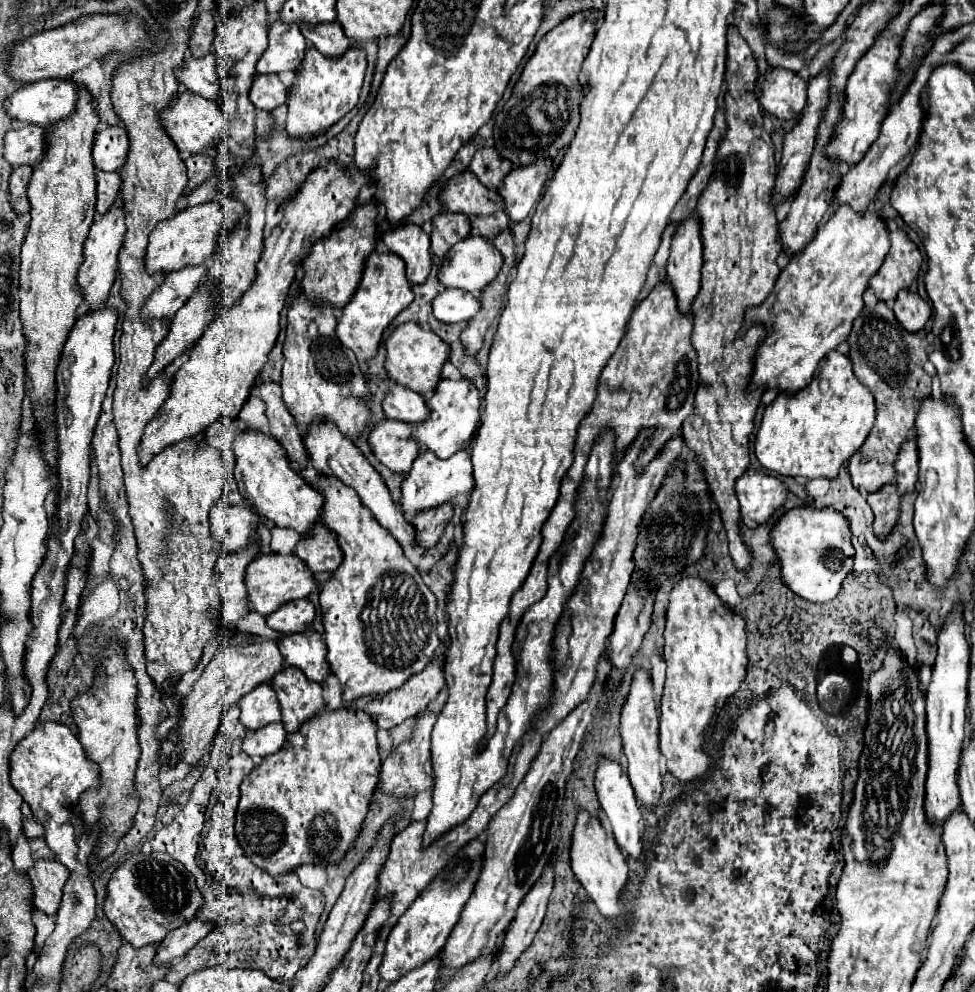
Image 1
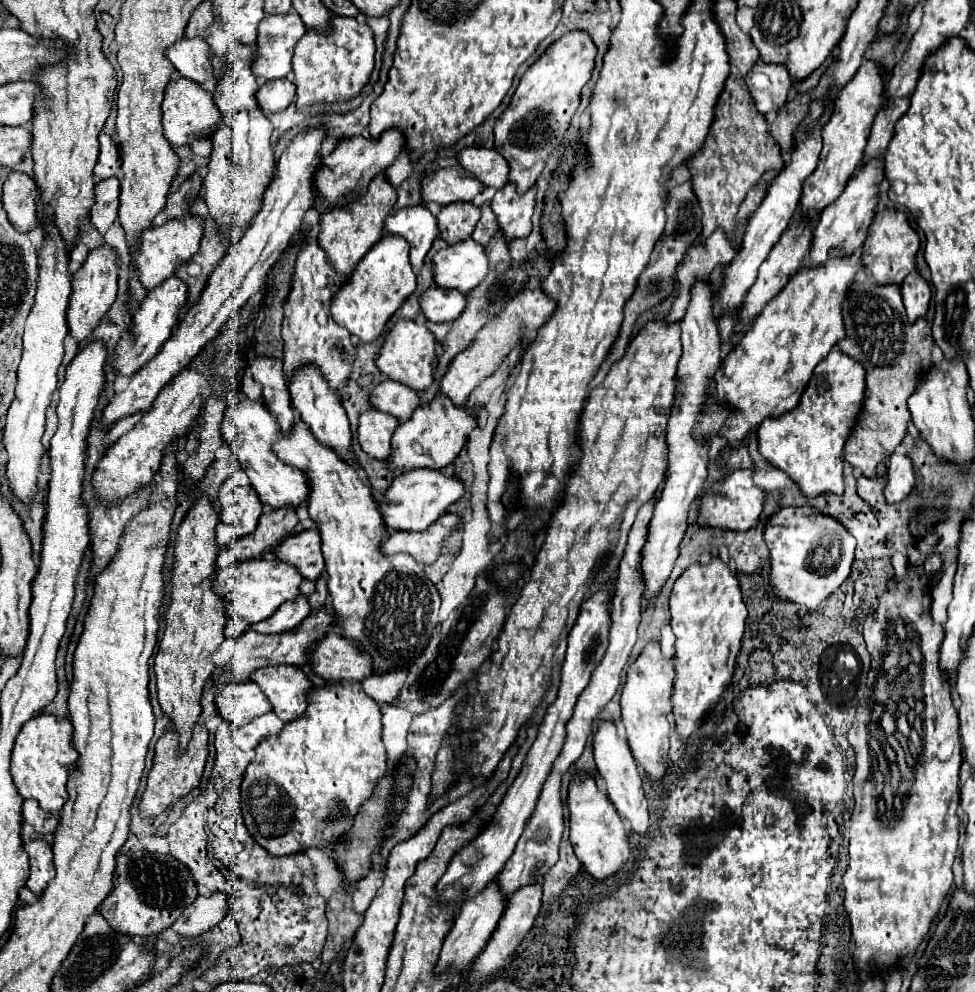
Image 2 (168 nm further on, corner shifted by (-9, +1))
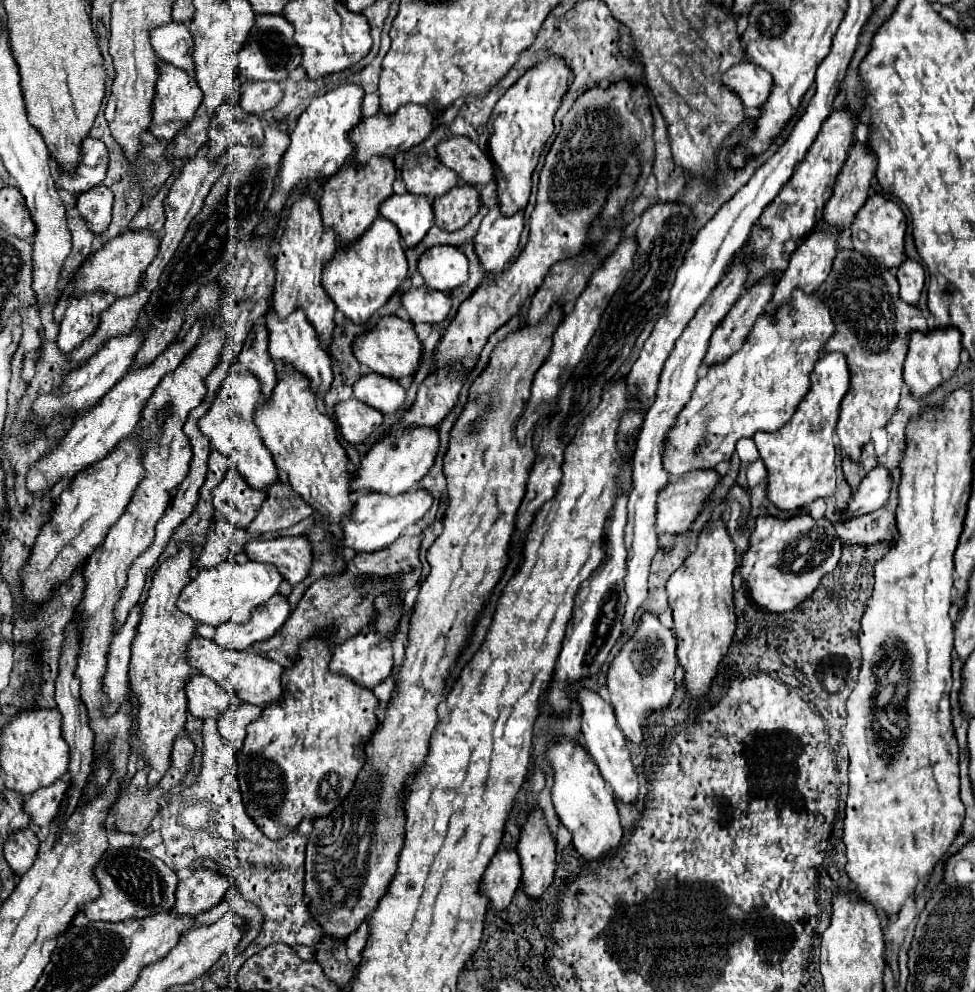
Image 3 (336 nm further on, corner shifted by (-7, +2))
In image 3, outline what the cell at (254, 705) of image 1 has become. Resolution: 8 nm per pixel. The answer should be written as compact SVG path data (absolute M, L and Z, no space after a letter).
M194 675L188 681L186 697L188 697L190 713L200 719L208 719L208 717L216 719L220 717L220 713L224 713L224 709L244 703L226 689L220 689L220 685L216 685L212 679L204 675Z

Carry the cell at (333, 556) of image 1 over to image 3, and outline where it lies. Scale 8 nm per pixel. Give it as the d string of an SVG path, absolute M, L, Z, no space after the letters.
M304 535L252 541L246 545L246 555L252 561L276 565L290 585L298 585L306 579L314 559L312 543Z

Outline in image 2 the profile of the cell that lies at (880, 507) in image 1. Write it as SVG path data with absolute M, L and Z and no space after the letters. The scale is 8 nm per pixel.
M884 464L878 466L878 476L876 478L866 478L866 476L858 476L858 496L862 500L866 500L870 506L878 504L878 502L884 502L882 498L882 486L886 484L886 472L880 472L880 470L886 470Z

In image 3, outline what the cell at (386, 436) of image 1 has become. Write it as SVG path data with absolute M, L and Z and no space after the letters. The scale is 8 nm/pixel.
M348 399L336 405L336 419L342 437L354 445L360 445L372 439L382 429L384 415L376 413L376 409L364 405L362 401Z

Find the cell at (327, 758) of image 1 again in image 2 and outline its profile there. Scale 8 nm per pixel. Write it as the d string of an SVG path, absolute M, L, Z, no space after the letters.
M326 682L322 688L314 686L310 690L310 702L306 712L296 718L294 722L286 722L284 728L280 730L280 734L270 734L266 736L258 746L256 746L256 756L254 760L248 764L246 772L244 772L244 782L240 786L240 806L242 806L242 814L246 820L246 828L250 830L250 834L254 836L254 840L266 848L272 856L290 856L302 850L308 850L312 846L320 846L320 844L334 844L342 838L342 834L346 830L350 830L354 814L358 812L358 808L366 802L366 798L370 798L370 794L374 792L376 782L386 774L388 766L386 766L386 748L382 744L382 722L380 722L380 710L378 704L368 698L360 686L360 682Z

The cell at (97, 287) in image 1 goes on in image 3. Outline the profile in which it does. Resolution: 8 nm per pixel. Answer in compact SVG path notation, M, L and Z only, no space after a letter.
M92 291L78 297L72 297L70 307L64 313L60 323L60 333L56 345L64 353L72 353L86 337L90 337L100 321L100 313L106 311L110 303L106 301L104 291Z

